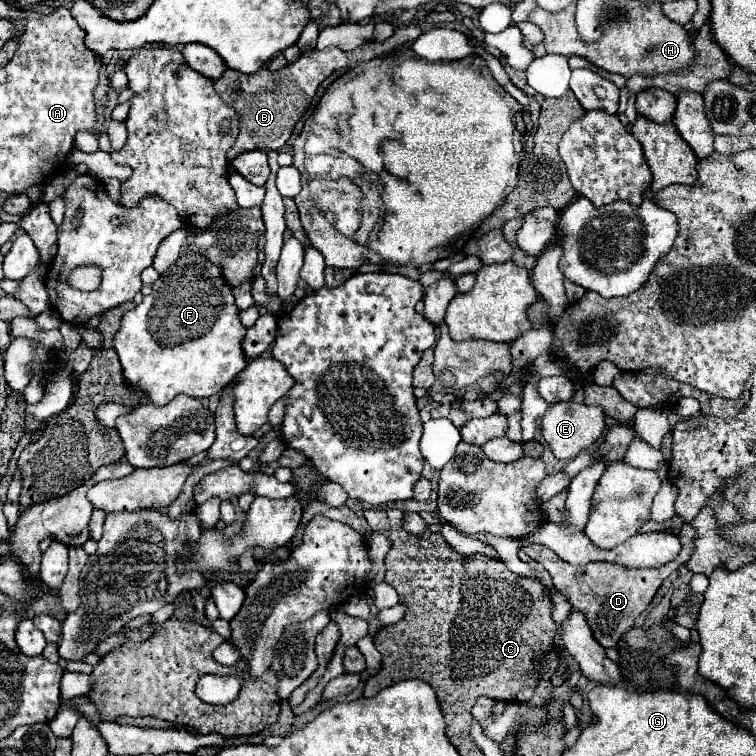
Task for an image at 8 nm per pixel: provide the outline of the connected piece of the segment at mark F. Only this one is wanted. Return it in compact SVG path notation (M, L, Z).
M183 255L155 281L153 293L143 297L143 301L121 319L113 347L119 355L127 385L139 389L153 405L163 407L181 393L195 399L221 393L247 365L247 357L241 349L245 331L247 329L239 323L231 287L223 281L221 267L201 255Z

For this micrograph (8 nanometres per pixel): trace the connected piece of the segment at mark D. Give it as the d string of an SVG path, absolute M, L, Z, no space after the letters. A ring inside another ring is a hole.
M685 523L683 531L681 531L681 543L683 543L681 553L671 563L661 565L659 569L639 569L639 571L625 569L625 567L611 565L611 563L587 563L583 567L573 567L573 565L561 561L549 547L543 547L543 545L529 545L529 547L523 547L523 551L533 561L539 561L549 571L553 585L557 587L557 591L561 595L567 597L567 601L571 603L571 609L585 615L587 625L593 631L593 637L603 647L617 647L623 633L633 627L635 619L653 601L661 583L673 571L677 571L681 565L685 565L689 561L691 551L693 551L693 539L695 539L695 531L691 525Z

